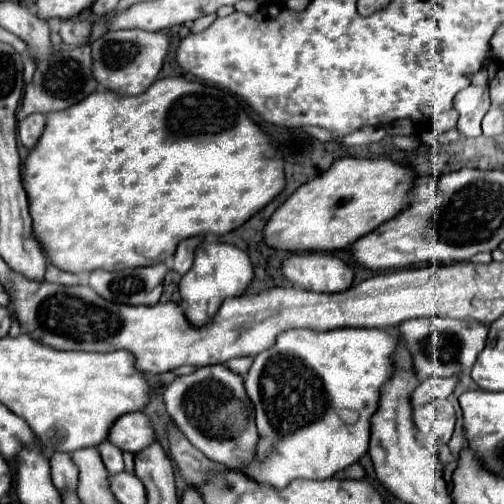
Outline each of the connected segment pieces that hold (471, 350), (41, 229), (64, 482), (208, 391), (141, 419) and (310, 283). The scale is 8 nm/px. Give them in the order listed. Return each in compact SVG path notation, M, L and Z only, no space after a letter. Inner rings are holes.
M412 318L398 326L408 350L414 358L414 370L424 382L430 376L452 376L468 372L476 362L476 356L486 344L488 328L476 320L452 320L452 318Z
M162 78L156 80L144 94L138 96L116 96L114 92L92 92L88 98L80 100L68 110L46 114L46 130L40 136L40 142L30 150L24 160L22 184L30 202L32 216L32 234L38 244L44 248L48 260L64 272L92 272L92 270L124 270L140 268L166 262L174 256L180 240L196 234L226 234L242 226L250 216L262 210L274 196L284 190L284 162L276 156L276 150L270 146L268 136L246 116L242 104L218 88L210 88L186 78Z
M54 452L50 458L50 466L52 466L52 482L60 494L64 494L68 490L76 490L78 470L68 454Z
M222 364L204 366L188 376L174 378L164 392L164 404L174 424L204 456L234 470L250 462L258 442L252 402L244 392L242 378Z
M142 412L122 414L108 430L108 442L118 446L120 450L128 450L136 454L138 450L146 448L154 440L154 430L148 418Z
M300 252L282 262L282 274L298 288L312 292L344 292L352 286L354 270L334 254Z

